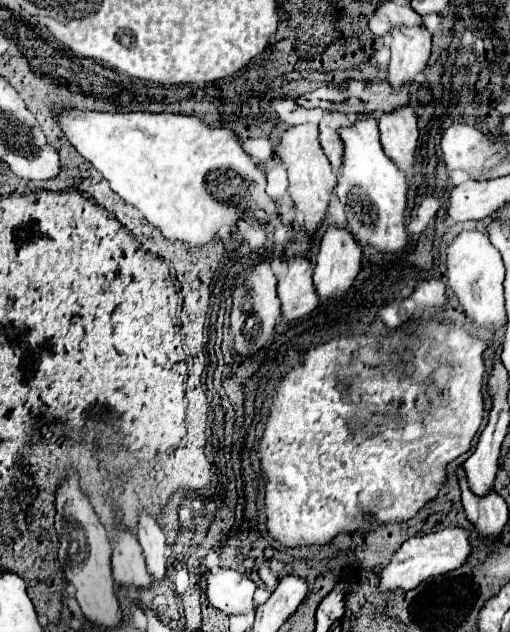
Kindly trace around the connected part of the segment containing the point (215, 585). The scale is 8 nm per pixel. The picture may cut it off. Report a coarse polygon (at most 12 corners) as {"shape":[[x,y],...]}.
{"shape":[[233,569],[205,573],[207,599],[247,615],[257,585]]}

